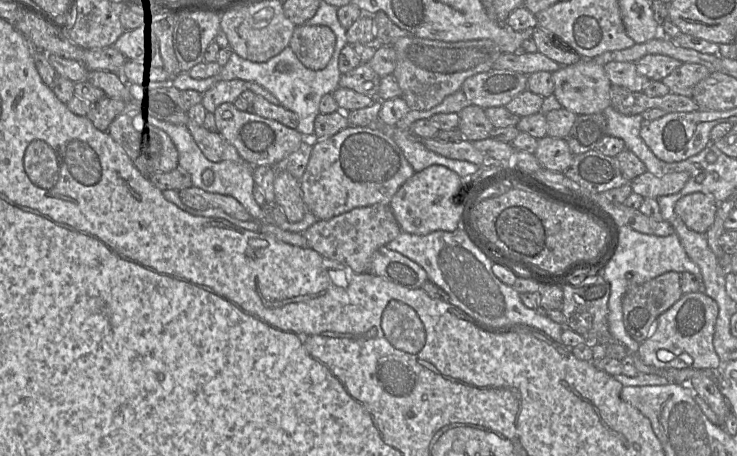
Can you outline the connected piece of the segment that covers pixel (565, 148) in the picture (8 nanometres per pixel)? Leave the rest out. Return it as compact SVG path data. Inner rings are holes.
M546 135L537 140L534 156L542 168L564 173L571 166L574 155L565 139Z

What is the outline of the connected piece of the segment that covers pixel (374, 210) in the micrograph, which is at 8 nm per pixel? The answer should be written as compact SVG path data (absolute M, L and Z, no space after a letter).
M378 203L354 208L328 220L317 220L302 234L308 248L348 266L355 273L367 273L373 253L394 240L401 231L389 204Z

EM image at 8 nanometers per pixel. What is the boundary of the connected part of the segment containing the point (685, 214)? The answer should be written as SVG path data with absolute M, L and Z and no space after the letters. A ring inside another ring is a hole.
M694 192L679 199L674 211L690 230L706 234L714 223L717 202L712 196Z

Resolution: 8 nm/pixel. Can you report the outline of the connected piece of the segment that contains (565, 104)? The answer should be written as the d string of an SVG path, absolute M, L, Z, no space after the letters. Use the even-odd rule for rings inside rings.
M580 59L551 75L553 95L563 108L577 116L602 113L611 106L612 84L603 65Z

